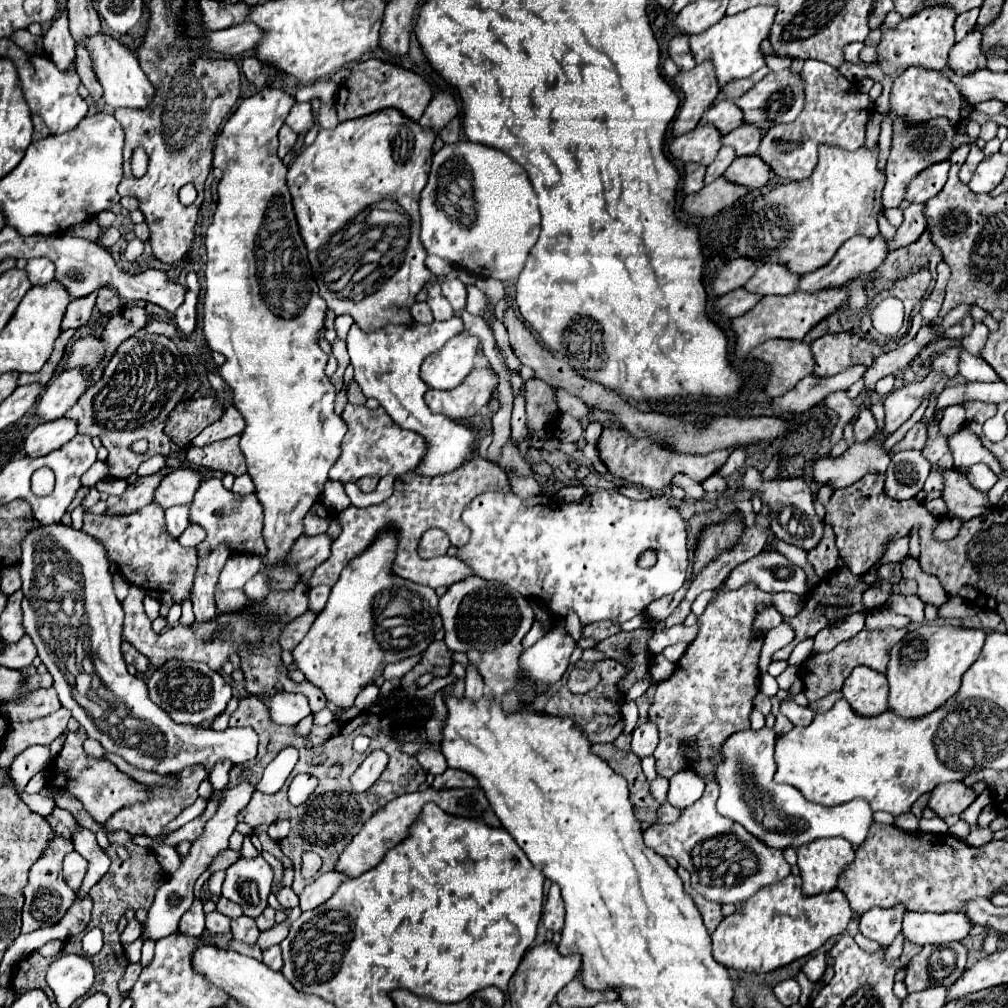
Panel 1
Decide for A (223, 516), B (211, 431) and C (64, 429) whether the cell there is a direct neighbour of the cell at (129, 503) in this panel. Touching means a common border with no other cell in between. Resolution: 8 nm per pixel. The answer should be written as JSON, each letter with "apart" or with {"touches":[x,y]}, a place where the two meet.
{"A":"apart","B":"apart","C":"apart"}

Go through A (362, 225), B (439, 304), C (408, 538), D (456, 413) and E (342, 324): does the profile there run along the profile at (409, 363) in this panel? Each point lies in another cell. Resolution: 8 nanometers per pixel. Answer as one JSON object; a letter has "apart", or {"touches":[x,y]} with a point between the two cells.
{"A":{"touches":[383,327]},"B":{"touches":[444,321]},"C":{"touches":[447,471]},"D":{"touches":[439,413]},"E":{"touches":[348,331]}}

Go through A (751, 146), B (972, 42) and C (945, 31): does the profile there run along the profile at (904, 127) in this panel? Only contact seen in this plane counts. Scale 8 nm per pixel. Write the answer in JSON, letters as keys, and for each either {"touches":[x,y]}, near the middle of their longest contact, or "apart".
{"A":"apart","B":"apart","C":"apart"}

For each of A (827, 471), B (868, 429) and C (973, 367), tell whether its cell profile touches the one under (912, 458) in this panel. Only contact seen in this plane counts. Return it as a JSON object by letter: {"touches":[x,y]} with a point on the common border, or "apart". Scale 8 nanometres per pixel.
{"A":{"touches":[888,464]},"B":"apart","C":"apart"}

